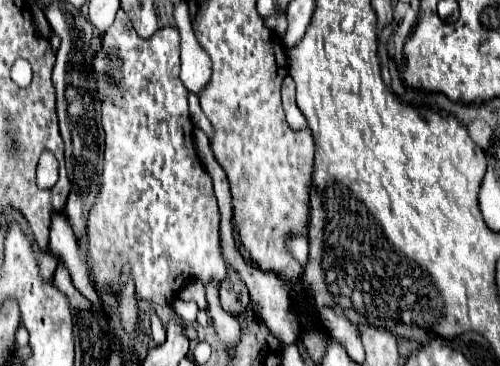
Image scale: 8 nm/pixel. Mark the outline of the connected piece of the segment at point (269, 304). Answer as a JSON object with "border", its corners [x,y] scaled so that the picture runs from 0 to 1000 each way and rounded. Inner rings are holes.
{"border":[[[392,355],[388,361],[388,393],[392,393],[392,415],[396,415],[396,432],[400,443],[412,454],[416,475],[424,481],[428,492],[428,525],[432,525],[432,541],[436,541],[436,563],[440,563],[440,661],[444,661],[444,699],[452,705],[452,727],[460,738],[468,738],[472,749],[480,749],[480,760],[488,765],[488,776],[496,781],[496,798],[500,798],[500,814],[516,831],[520,842],[520,869],[528,874],[528,885],[540,896],[540,907],[548,918],[556,918],[556,929],[576,945],[590,937],[598,926],[598,885],[590,872],[590,861],[584,847],[584,781],[568,776],[552,749],[544,743],[524,743],[516,738],[512,727],[496,721],[480,683],[476,683],[476,667],[468,656],[468,628],[464,628],[464,536],[460,536],[460,514],[456,514],[456,486],[452,486],[452,470],[440,459],[440,448],[432,443],[428,421],[424,421],[424,404],[420,404],[420,388],[412,377],[412,366],[404,355]]]}

